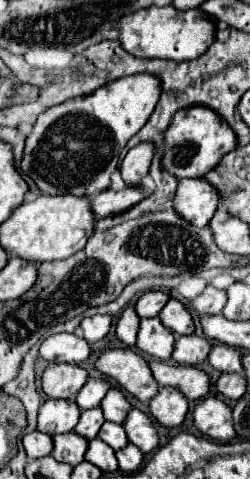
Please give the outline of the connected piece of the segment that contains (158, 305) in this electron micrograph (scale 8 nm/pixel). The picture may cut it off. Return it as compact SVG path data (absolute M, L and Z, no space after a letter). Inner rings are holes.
M146 291L134 305L134 311L140 319L158 317L158 311L168 303L168 295L162 291Z

